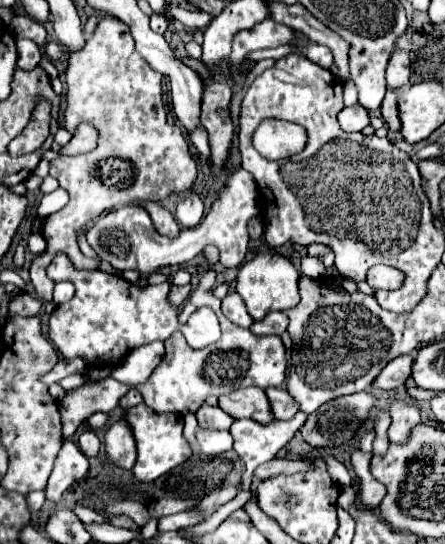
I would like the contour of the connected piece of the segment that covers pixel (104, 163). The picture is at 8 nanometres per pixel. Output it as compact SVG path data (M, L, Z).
M113 16L103 18L85 48L69 58L63 128L73 134L81 122L91 122L99 132L99 140L95 150L79 156L67 156L65 168L53 168L53 160L49 164L49 176L67 190L69 202L63 210L45 218L41 234L47 240L47 250L41 256L35 256L29 266L35 294L41 300L49 302L53 294L55 284L45 276L45 268L49 266L49 260L53 260L55 252L63 250L73 260L75 268L97 270L97 260L81 254L77 236L103 212L137 200L161 202L171 194L193 188L197 180L197 164L189 154L181 128L167 122L161 98L161 80L163 74L145 64L135 50L131 30Z

